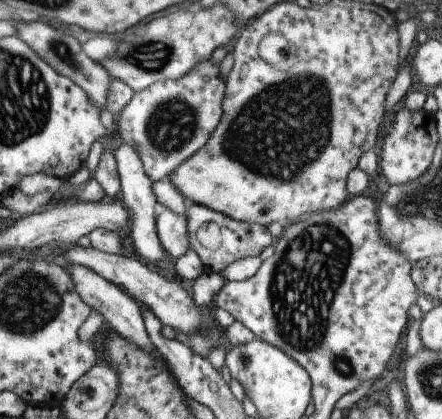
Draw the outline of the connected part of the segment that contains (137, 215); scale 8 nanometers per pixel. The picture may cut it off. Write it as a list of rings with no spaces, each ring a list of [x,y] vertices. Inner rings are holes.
[[[120,143],[114,153],[116,170],[120,181],[121,200],[123,206],[128,213],[129,237],[128,243],[131,245],[131,250],[141,256],[143,262],[159,262],[167,256],[163,251],[159,240],[157,239],[155,229],[155,216],[153,215],[153,207],[156,199],[152,192],[153,182],[148,178],[148,175],[143,169],[143,164],[139,159],[138,153],[133,145]]]

